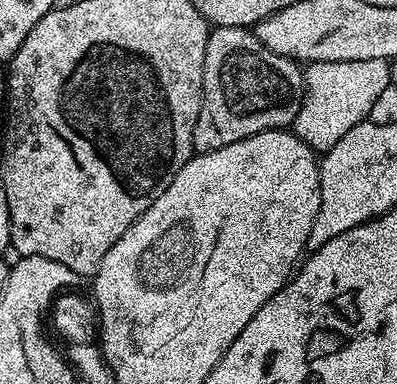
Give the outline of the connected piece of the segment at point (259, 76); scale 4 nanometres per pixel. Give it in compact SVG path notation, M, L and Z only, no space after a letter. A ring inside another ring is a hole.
M238 25L212 28L205 43L203 102L193 127L193 150L195 153L217 151L261 131L294 126L302 102L300 62L269 51L250 28Z

